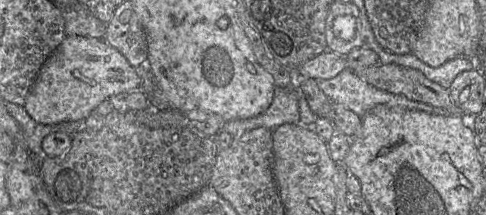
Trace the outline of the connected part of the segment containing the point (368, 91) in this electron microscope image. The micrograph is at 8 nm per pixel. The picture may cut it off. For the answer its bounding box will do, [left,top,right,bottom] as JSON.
[315,68,452,118]

